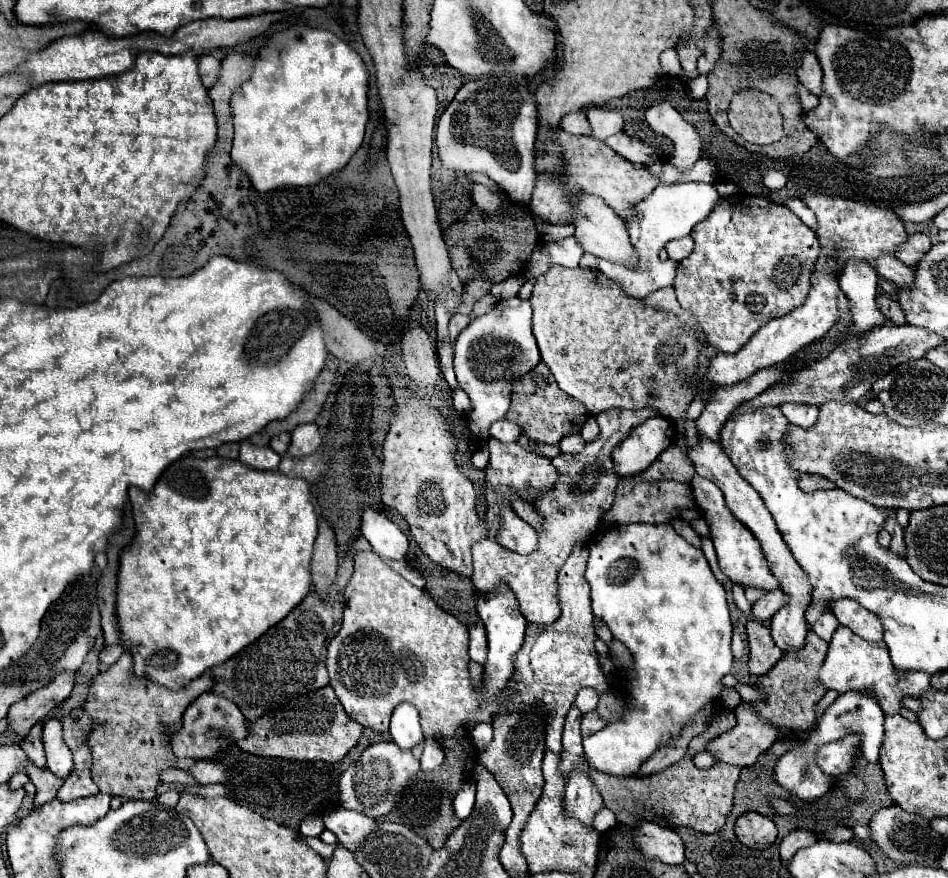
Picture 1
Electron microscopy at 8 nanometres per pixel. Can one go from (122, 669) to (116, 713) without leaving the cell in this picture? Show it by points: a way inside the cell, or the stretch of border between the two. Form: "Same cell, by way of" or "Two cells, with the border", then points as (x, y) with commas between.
Same cell, by way of (122, 700), (125, 715), (116, 715)

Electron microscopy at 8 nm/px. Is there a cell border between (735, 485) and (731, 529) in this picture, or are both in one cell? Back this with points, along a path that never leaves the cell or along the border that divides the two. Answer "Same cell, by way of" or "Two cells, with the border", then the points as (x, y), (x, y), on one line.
Two cells, with the border (696, 474), (709, 479), (720, 488), (730, 513), (742, 525), (745, 525), (749, 532), (752, 532), (754, 537), (760, 542), (764, 557), (770, 568)

